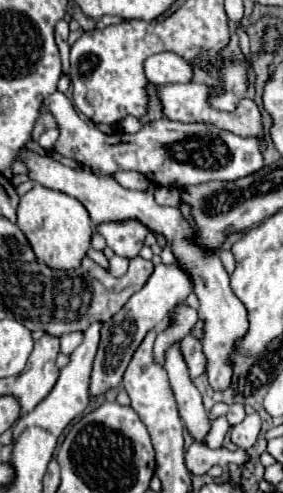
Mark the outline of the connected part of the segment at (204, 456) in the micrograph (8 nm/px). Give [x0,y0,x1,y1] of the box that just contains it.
[185,442,249,474]

